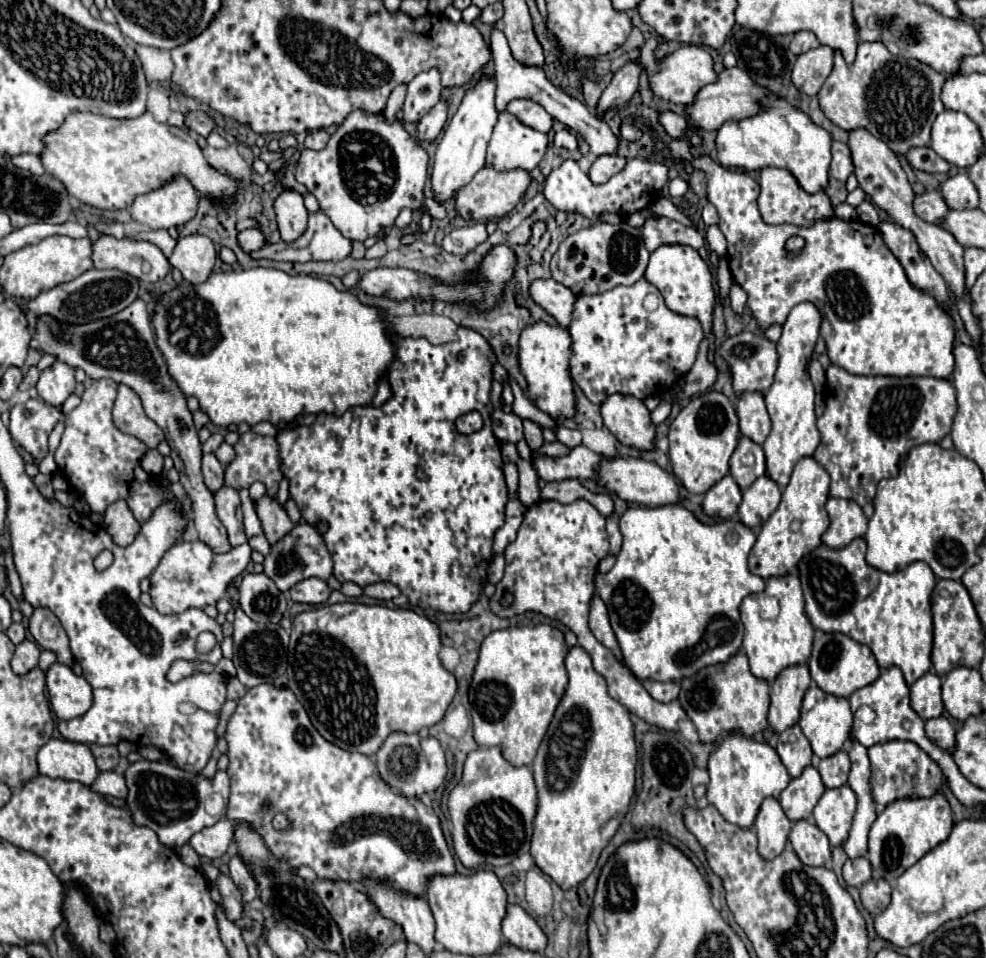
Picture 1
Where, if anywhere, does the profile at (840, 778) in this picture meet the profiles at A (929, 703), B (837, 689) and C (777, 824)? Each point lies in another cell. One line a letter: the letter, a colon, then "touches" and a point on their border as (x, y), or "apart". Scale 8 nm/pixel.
A: apart
B: apart
C: apart

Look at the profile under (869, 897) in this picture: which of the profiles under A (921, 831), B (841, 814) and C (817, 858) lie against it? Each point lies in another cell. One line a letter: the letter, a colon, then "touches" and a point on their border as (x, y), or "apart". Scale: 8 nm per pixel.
A: touches (883, 880)
B: apart
C: apart

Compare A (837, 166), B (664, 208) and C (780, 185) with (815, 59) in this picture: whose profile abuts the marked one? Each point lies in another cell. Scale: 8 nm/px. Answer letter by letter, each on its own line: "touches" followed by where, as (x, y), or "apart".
A: apart
B: apart
C: apart

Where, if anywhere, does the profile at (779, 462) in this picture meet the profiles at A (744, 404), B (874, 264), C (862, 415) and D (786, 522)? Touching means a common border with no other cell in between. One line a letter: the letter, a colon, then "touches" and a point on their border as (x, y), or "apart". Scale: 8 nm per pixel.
A: touches (769, 418)
B: touches (815, 306)
C: touches (820, 436)
D: touches (793, 469)

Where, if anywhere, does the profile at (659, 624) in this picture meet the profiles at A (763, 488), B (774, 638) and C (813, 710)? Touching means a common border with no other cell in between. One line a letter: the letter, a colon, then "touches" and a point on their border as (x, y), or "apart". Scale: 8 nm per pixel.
A: touches (745, 525)
B: touches (740, 614)
C: apart

